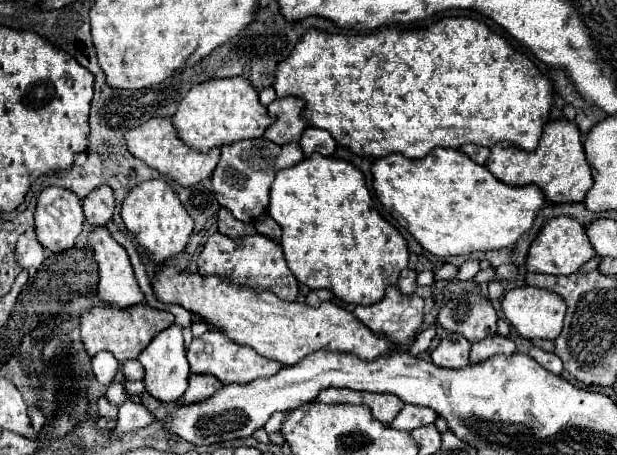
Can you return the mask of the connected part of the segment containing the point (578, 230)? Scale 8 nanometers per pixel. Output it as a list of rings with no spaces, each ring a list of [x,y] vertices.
[[[559,216],[549,220],[537,238],[533,240],[527,256],[527,272],[541,272],[541,274],[573,274],[577,272],[585,262],[589,262],[595,256],[595,250],[585,234],[585,228],[569,216]]]

